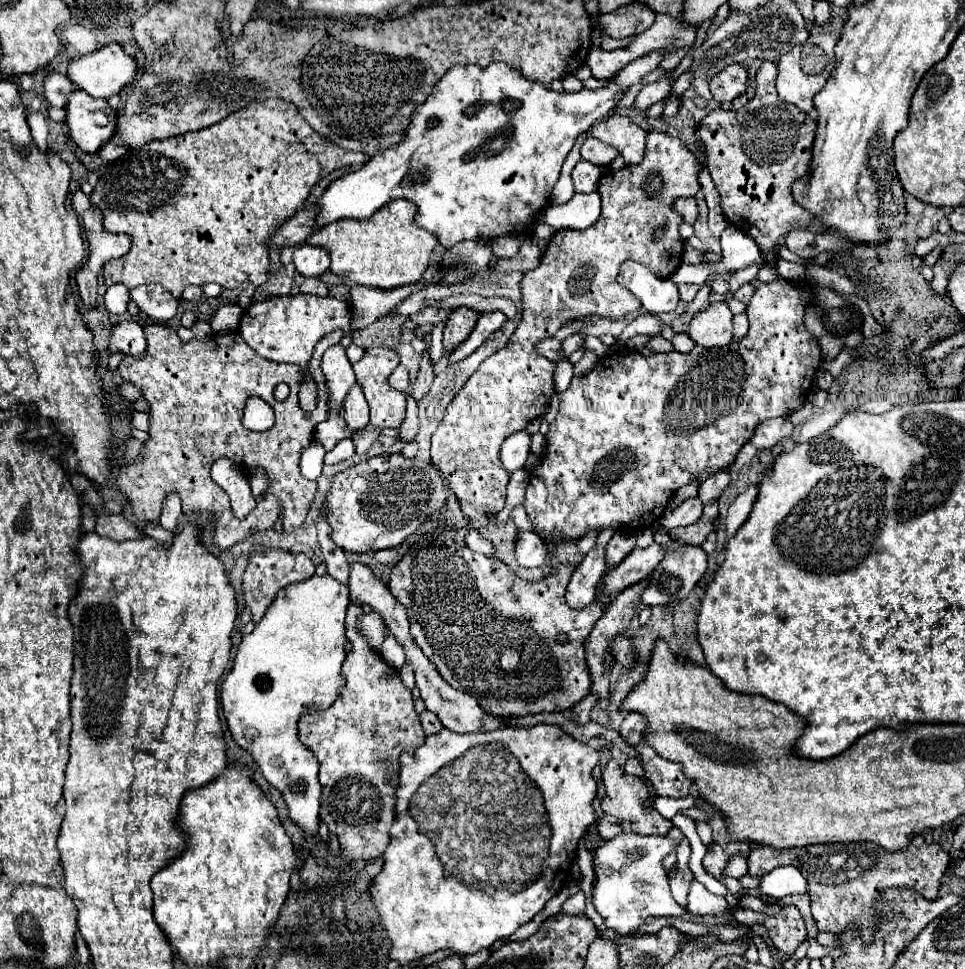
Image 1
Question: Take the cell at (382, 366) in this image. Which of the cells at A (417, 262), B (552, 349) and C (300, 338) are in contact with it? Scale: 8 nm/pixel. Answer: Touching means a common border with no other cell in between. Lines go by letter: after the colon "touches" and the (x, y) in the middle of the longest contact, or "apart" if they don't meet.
A: apart
B: apart
C: apart

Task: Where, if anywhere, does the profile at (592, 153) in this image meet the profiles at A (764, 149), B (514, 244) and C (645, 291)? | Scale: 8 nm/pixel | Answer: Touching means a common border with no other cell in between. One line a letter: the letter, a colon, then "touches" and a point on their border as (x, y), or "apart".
A: apart
B: apart
C: apart

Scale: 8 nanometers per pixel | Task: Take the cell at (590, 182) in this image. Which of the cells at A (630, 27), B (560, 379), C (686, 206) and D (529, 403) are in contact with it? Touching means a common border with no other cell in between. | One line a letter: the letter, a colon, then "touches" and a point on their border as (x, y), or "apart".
A: apart
B: apart
C: apart
D: touches (599, 179)

